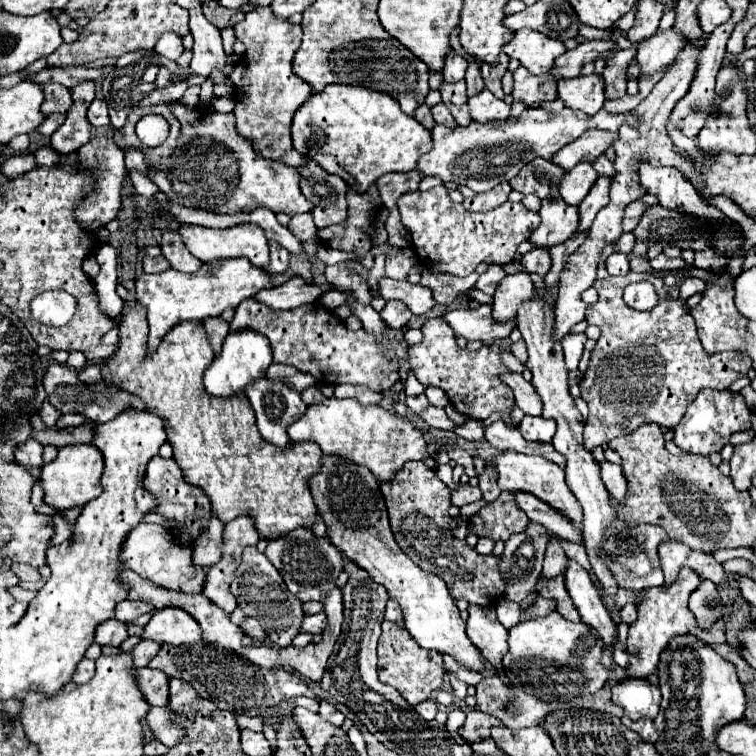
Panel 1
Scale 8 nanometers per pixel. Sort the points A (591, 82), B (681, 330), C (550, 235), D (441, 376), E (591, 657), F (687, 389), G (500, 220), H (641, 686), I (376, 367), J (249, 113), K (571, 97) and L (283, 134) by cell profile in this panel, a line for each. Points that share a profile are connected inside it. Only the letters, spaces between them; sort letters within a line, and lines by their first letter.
A K
B F
C
D
E
G
H
I
J L

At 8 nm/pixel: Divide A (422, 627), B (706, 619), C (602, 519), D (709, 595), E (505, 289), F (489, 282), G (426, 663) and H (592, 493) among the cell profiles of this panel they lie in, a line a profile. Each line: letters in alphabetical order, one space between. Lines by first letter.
A
B D
C H
E
F
G

